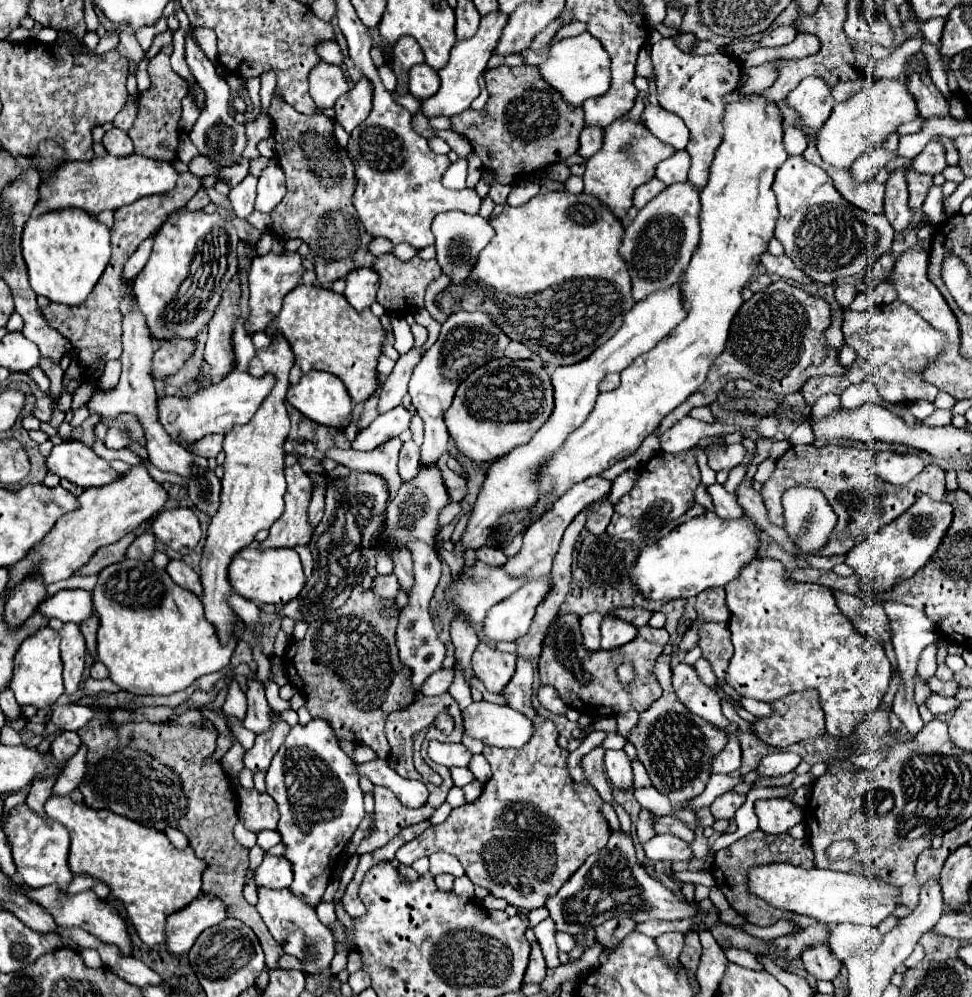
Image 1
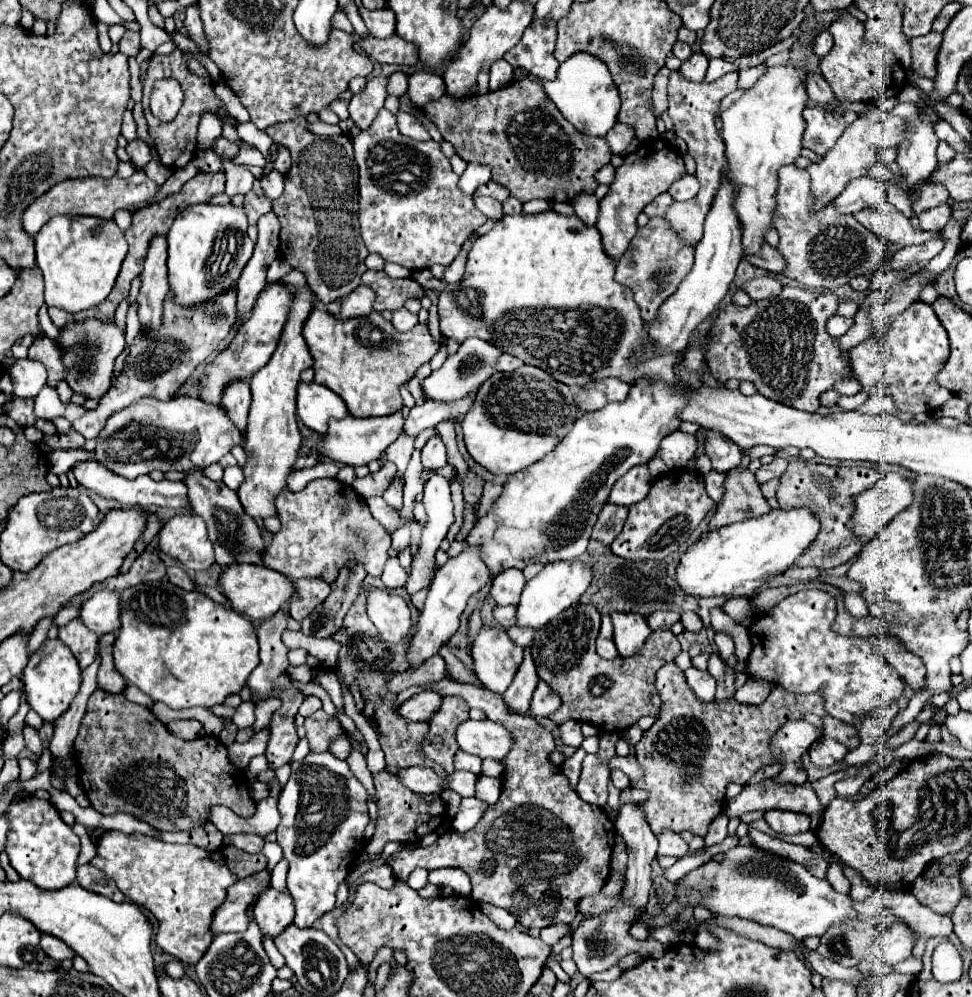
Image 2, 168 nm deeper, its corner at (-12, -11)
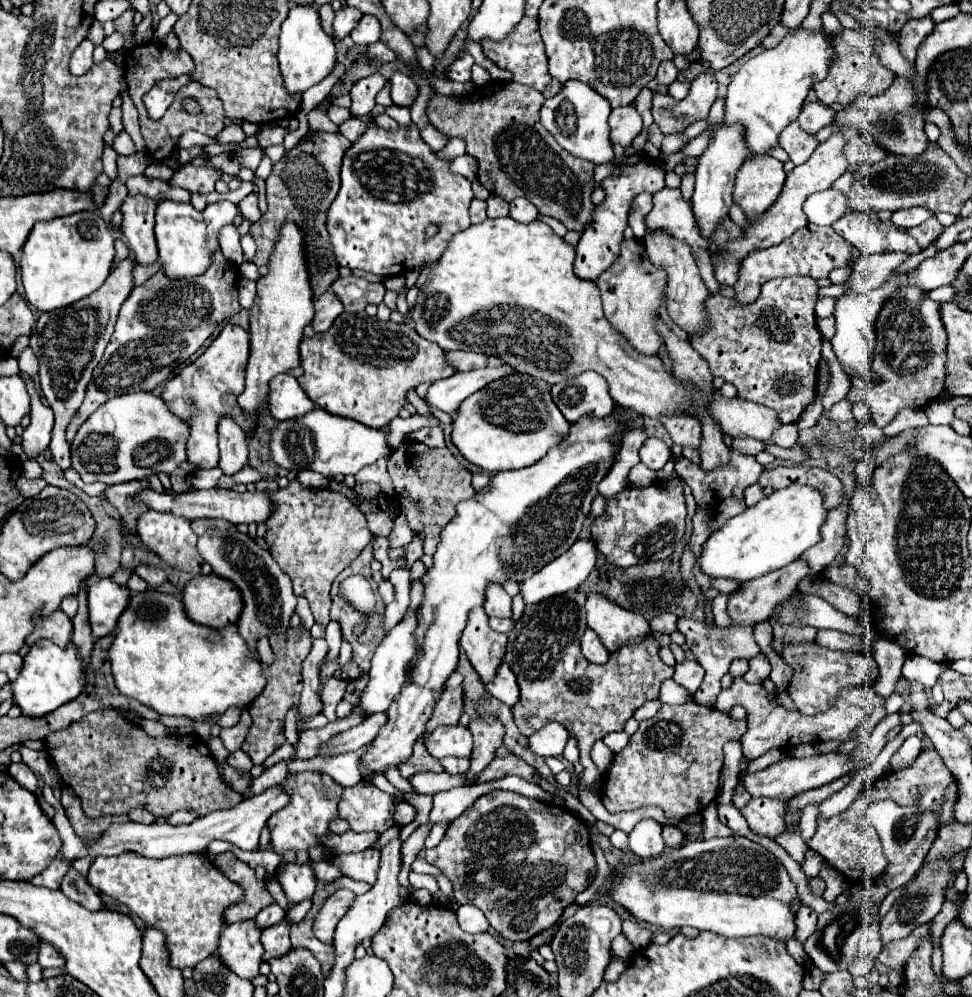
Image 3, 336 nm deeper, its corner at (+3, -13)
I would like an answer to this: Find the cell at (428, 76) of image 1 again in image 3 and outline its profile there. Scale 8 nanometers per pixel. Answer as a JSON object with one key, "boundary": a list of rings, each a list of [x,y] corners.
{"boundary":[[[397,71],[391,77],[391,99],[395,105],[411,107],[419,95],[419,85],[405,73]]]}

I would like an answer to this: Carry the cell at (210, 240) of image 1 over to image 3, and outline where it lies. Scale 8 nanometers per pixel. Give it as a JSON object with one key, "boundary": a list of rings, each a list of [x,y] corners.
{"boundary":[[[161,201],[155,213],[155,237],[161,259],[161,271],[169,279],[183,279],[203,275],[213,265],[213,253],[219,251],[219,231],[233,223],[239,209],[231,201],[219,201],[207,205],[203,211],[197,211],[189,203]]]}

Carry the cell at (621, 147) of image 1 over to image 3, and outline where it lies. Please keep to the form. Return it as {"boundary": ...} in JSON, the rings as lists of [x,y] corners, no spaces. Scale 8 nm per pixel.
{"boundary":[[[643,153],[639,157],[637,165],[621,165],[621,173],[617,177],[605,177],[601,181],[601,187],[605,191],[605,201],[595,207],[593,211],[593,221],[589,227],[583,231],[579,243],[577,243],[577,257],[575,257],[575,273],[581,279],[591,279],[595,281],[601,271],[605,271],[619,255],[619,245],[623,239],[623,231],[627,227],[627,215],[631,209],[633,199],[639,193],[657,193],[665,187],[665,171],[657,165],[653,157]]]}

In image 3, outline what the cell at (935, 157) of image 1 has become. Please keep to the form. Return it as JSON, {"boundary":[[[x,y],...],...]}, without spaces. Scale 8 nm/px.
{"boundary":[[[909,207],[909,209],[895,211],[891,221],[893,221],[893,225],[897,225],[901,229],[909,229],[909,227],[915,227],[921,221],[929,219],[929,217],[931,217],[931,211],[927,207]]]}

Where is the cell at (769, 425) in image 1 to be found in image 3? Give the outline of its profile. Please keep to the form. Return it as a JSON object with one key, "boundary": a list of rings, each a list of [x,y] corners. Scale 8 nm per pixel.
{"boundary":[[[649,437],[639,449],[639,457],[641,457],[641,463],[645,463],[649,469],[659,471],[671,459],[671,449],[661,439]]]}

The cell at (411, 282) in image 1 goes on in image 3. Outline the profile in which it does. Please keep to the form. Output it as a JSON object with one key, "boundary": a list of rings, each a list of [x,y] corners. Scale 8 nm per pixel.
{"boundary":[[[349,275],[349,277],[339,277],[333,283],[335,295],[345,305],[345,311],[363,311],[369,303],[379,305],[385,295],[385,285],[383,283],[369,283],[361,277]]]}

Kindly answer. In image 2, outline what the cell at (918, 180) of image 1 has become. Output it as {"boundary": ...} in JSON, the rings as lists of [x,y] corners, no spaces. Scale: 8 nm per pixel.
{"boundary":[[[946,203],[932,209],[932,211],[926,211],[918,217],[920,219],[920,229],[922,231],[942,231],[946,227],[950,215],[952,215],[952,209]]]}

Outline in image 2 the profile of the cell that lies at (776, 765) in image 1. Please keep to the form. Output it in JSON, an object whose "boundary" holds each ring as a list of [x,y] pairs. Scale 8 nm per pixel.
{"boundary":[[[820,737],[816,743],[810,745],[810,759],[814,765],[818,767],[828,767],[836,761],[842,761],[844,755],[848,753],[848,749],[844,751],[844,745],[830,739],[830,737]]]}

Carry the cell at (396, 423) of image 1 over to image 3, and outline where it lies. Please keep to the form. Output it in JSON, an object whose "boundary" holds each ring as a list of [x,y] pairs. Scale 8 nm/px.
{"boundary":[[[507,365],[491,369],[477,369],[477,371],[469,371],[469,373],[461,373],[457,371],[453,377],[443,379],[443,381],[435,381],[431,385],[431,389],[425,395],[425,403],[429,407],[435,407],[439,411],[445,411],[449,415],[453,415],[459,405],[473,395],[473,391],[479,391],[481,387],[485,387],[487,383],[491,383],[493,379],[501,379],[509,373],[511,369]]]}

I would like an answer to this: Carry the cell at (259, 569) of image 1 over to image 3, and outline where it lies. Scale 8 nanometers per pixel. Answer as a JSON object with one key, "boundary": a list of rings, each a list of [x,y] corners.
{"boundary":[[[215,573],[193,577],[185,585],[181,599],[189,617],[207,627],[237,623],[237,615],[241,615],[245,605],[239,587]]]}

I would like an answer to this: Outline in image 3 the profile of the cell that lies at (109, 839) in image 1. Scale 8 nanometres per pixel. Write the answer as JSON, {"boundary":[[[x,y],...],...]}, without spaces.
{"boundary":[[[121,853],[115,857],[95,857],[91,863],[87,881],[99,893],[109,895],[111,899],[127,905],[133,913],[137,913],[149,927],[157,927],[167,937],[167,951],[171,955],[169,965],[177,969],[195,967],[201,959],[209,957],[219,943],[219,933],[223,929],[221,913],[231,903],[241,901],[241,887],[229,881],[213,863],[205,859],[205,855],[179,855],[179,857],[165,857],[165,859],[149,859],[141,857],[139,853]]]}

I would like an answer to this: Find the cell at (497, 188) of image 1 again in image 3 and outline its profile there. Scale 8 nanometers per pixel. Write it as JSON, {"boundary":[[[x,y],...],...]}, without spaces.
{"boundary":[[[491,195],[487,199],[487,217],[507,217],[509,215],[509,203],[501,197]]]}

